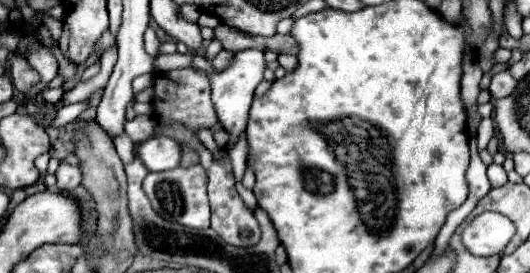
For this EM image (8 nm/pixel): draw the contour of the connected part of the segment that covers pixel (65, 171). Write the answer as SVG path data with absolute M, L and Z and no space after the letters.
M60 163L58 171L56 171L56 177L58 177L58 189L60 191L72 191L80 185L82 181L82 171L78 165L70 165L70 163Z

